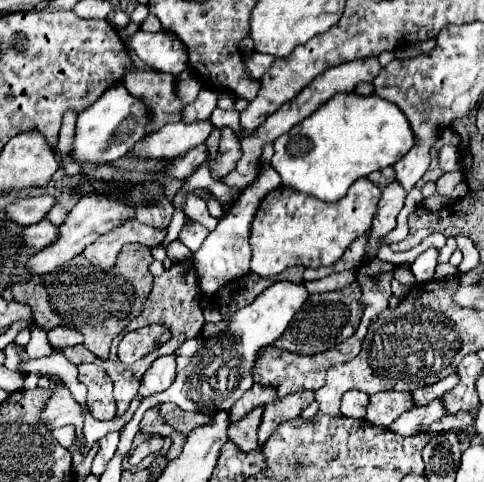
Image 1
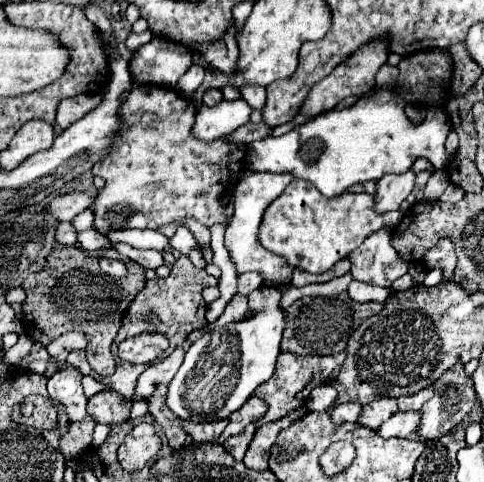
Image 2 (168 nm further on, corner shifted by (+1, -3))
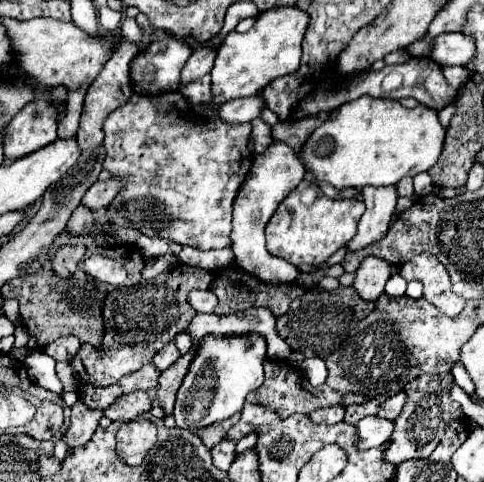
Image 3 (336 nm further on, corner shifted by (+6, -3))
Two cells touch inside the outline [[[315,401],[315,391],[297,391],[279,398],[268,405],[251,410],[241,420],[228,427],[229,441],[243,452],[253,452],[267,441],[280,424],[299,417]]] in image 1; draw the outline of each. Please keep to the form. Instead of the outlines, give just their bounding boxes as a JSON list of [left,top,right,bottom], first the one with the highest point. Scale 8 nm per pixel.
[[258,390,315,445],[228,405,265,452]]

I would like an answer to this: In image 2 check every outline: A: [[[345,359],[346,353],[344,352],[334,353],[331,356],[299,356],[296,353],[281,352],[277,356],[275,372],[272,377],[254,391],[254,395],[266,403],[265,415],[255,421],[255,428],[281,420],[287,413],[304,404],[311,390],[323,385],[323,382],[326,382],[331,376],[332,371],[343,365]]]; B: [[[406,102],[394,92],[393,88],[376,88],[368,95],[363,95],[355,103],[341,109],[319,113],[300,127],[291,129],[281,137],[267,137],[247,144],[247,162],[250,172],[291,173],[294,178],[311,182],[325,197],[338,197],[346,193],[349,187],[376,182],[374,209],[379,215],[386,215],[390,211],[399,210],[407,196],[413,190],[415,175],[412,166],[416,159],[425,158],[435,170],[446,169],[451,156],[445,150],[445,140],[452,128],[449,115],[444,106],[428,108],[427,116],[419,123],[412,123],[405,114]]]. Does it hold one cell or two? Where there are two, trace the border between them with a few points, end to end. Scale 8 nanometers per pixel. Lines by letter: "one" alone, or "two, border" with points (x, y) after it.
A: one
B: two, border (411, 170), (409, 169), (399, 174), (387, 173), (375, 181)

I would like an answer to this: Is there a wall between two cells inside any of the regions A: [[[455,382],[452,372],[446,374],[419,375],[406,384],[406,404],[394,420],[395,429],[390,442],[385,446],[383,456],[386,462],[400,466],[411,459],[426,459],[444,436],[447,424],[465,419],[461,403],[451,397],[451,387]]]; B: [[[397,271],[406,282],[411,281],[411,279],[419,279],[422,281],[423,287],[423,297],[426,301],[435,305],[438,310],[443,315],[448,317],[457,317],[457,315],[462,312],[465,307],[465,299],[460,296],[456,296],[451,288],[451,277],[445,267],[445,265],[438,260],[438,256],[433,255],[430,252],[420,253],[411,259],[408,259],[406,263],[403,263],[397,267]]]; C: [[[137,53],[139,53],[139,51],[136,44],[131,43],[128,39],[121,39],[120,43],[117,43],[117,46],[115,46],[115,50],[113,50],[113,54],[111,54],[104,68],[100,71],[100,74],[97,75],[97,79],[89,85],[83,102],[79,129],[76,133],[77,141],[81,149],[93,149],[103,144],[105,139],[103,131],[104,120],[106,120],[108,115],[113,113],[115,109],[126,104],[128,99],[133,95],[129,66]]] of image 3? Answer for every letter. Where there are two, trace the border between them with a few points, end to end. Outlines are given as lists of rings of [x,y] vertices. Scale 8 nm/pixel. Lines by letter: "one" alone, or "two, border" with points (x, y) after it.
A: one
B: one
C: one

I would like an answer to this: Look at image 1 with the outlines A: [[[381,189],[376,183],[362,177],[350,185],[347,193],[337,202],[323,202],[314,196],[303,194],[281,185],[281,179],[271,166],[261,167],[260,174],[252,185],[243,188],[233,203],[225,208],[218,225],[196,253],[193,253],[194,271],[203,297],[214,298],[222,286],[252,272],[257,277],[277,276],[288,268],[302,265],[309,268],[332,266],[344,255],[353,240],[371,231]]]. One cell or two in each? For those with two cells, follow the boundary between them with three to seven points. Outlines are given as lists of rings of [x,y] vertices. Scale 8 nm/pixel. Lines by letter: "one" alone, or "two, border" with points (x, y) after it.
A: two, border (280, 184), (261, 200), (251, 222), (248, 238), (250, 271)

